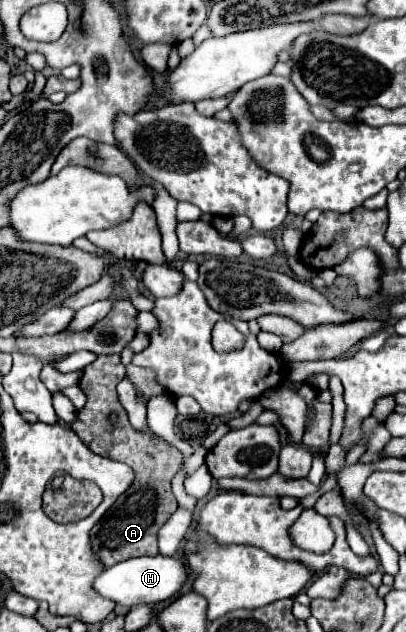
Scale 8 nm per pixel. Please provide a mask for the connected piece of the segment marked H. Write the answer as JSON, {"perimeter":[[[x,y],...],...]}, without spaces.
{"perimeter":[[[136,557],[122,563],[116,563],[114,567],[104,569],[96,581],[92,581],[92,589],[96,593],[104,595],[104,599],[114,601],[120,607],[136,607],[146,603],[162,603],[170,599],[174,593],[180,591],[180,587],[192,577],[192,573],[182,565],[176,557]]]}

